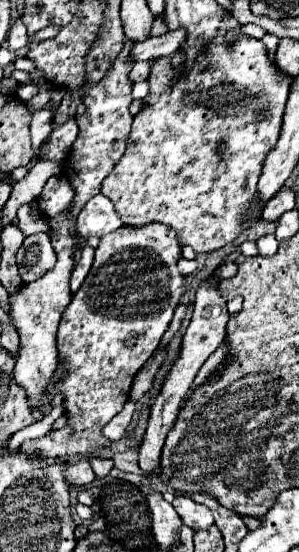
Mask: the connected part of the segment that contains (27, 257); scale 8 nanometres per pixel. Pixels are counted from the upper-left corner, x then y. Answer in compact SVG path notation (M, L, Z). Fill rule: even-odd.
M36 233L24 239L18 249L18 269L24 283L32 283L56 265L56 253L46 233Z

